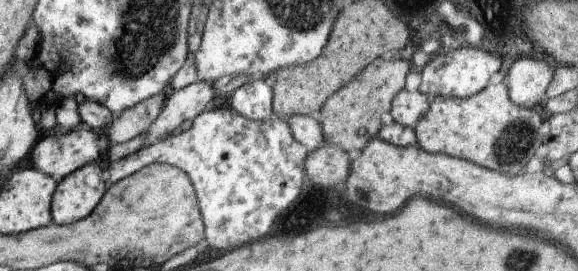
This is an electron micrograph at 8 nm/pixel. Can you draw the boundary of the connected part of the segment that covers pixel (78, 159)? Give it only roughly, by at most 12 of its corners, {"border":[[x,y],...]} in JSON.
{"border":[[50,131],[29,150],[28,166],[59,182],[99,156],[97,133]]}

